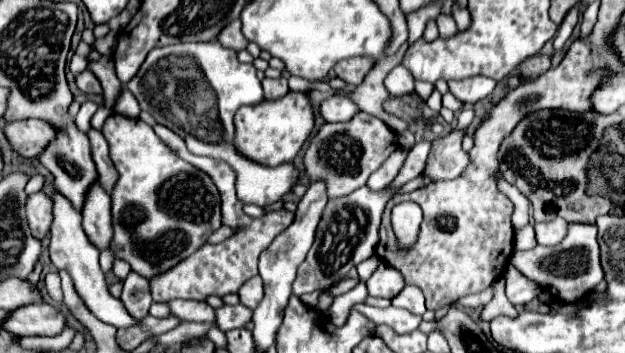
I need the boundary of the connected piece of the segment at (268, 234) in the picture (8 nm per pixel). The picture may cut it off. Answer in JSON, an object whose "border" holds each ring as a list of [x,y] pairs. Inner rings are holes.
{"border":[[[154,124],[154,132],[160,136],[160,140],[170,146],[178,156],[182,156],[186,162],[194,164],[196,168],[204,170],[216,184],[216,188],[220,190],[222,196],[222,224],[236,228],[236,236],[230,236],[230,240],[224,240],[220,244],[204,244],[204,248],[200,248],[196,254],[184,258],[180,264],[176,264],[174,268],[170,268],[168,272],[156,274],[150,280],[150,290],[152,290],[152,300],[154,302],[166,302],[172,298],[184,298],[184,300],[198,300],[198,302],[206,302],[208,296],[216,294],[216,296],[226,296],[232,292],[238,292],[238,288],[252,276],[258,274],[258,256],[260,252],[264,252],[268,248],[268,244],[282,232],[286,230],[292,220],[294,214],[288,210],[278,210],[278,212],[270,212],[262,218],[250,218],[242,212],[242,204],[236,198],[236,190],[234,190],[234,170],[228,164],[220,164],[218,160],[212,158],[204,158],[204,156],[196,156],[192,152],[188,152],[186,142],[172,130],[168,130],[166,126]]]}

